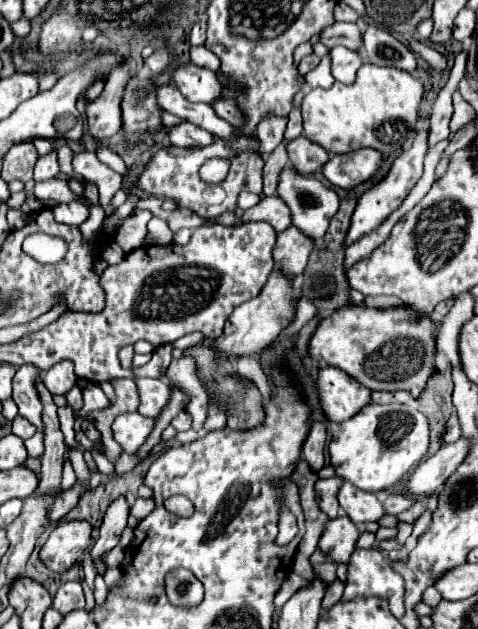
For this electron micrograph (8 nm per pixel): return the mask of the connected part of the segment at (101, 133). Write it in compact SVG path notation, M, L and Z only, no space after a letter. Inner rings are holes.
M127 59L109 75L101 95L95 101L87 103L85 109L87 131L95 141L105 141L115 133L119 133L121 129L119 99L123 97L123 87L131 75L133 75L133 61Z

